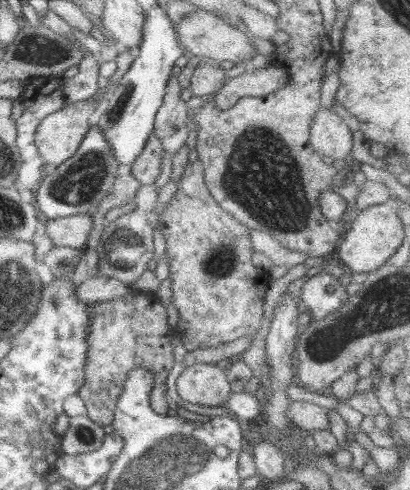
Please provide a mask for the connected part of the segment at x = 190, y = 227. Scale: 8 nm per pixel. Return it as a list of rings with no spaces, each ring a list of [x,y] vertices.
[[[200,160],[188,162],[170,203],[161,214],[153,215],[153,219],[166,239],[165,252],[169,258],[172,300],[180,312],[180,321],[173,329],[173,334],[179,336],[187,351],[216,347],[241,337],[254,337],[264,318],[264,297],[271,284],[270,275],[266,269],[256,268],[252,264],[253,245],[249,229],[225,212],[210,195]]]

